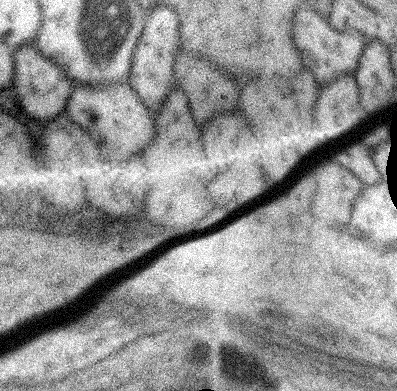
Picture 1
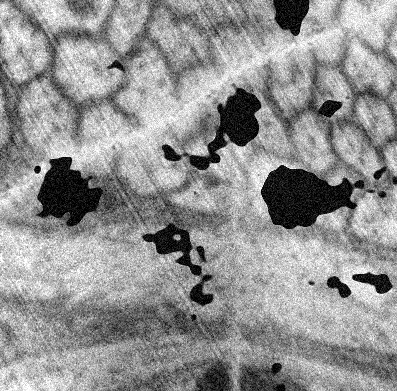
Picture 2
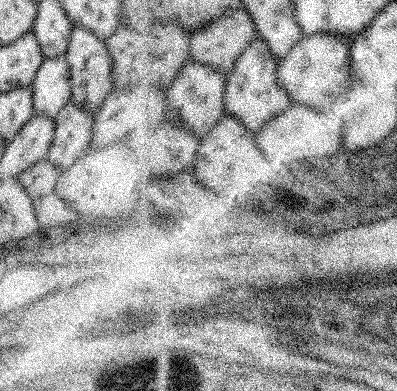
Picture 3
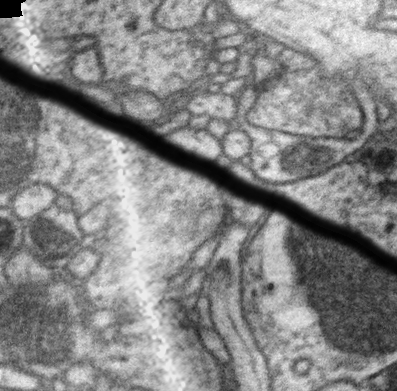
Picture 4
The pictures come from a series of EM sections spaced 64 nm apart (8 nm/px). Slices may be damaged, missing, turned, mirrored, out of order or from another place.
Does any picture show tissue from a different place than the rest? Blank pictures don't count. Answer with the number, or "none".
4

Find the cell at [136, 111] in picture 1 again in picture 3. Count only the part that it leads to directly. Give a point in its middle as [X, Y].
[316, 72]

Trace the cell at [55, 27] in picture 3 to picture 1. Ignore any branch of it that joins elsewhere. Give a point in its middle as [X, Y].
[375, 80]

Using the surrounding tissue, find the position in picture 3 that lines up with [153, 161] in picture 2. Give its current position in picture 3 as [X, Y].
[226, 164]

